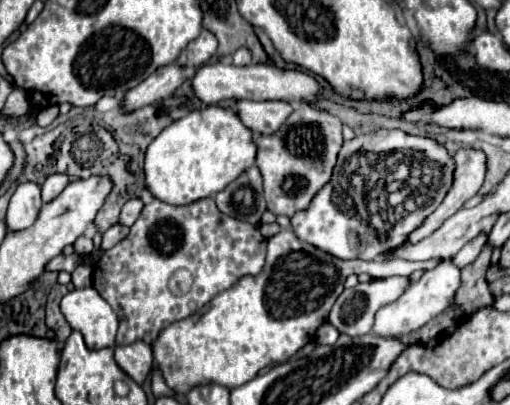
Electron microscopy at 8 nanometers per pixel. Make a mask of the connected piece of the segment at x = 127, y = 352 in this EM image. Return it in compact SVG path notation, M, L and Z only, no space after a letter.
M133 342L129 346L115 346L115 362L137 384L143 384L153 368L151 346L147 346L145 342Z

